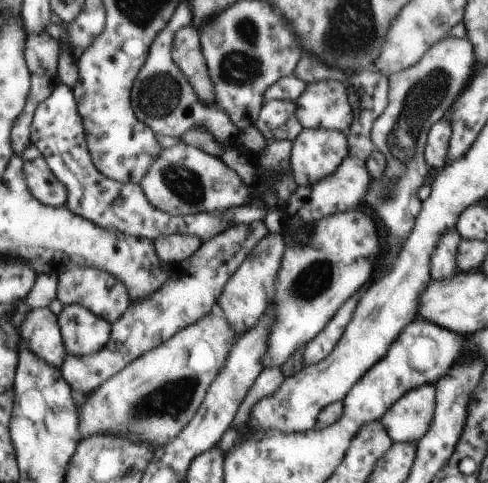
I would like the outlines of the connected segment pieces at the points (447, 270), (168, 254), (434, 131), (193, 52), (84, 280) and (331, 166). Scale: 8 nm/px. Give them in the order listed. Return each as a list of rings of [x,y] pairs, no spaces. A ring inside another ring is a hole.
[[[456,228],[448,230],[448,236],[440,238],[436,250],[430,256],[431,278],[440,281],[459,272],[456,268],[456,254],[461,240],[462,236],[458,236]]]
[[[170,234],[170,236],[158,237],[153,242],[156,244],[157,254],[164,262],[186,260],[202,246],[202,240],[190,234]]]
[[[439,120],[428,132],[424,156],[432,170],[440,171],[446,165],[449,142],[451,139],[451,122]]]
[[[196,26],[181,28],[174,37],[171,56],[186,80],[196,90],[198,98],[204,104],[215,104],[213,80],[209,74],[203,47],[201,42],[198,42],[198,28]]]
[[[99,267],[70,268],[61,271],[58,275],[56,298],[64,306],[79,304],[88,310],[94,310],[94,314],[102,314],[102,318],[110,318],[111,324],[120,320],[132,304],[125,282],[122,282],[117,275],[111,275],[109,271]]]
[[[302,129],[302,132],[293,140],[290,153],[292,176],[297,186],[314,186],[316,182],[332,176],[348,156],[349,144],[347,135],[337,130]]]

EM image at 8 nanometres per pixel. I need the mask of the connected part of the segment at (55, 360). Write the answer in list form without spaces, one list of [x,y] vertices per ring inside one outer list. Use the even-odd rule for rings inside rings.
[[[49,307],[29,310],[25,320],[20,324],[20,336],[36,358],[50,363],[54,368],[62,368],[65,364],[68,351],[65,349],[64,336],[61,334],[60,320]]]

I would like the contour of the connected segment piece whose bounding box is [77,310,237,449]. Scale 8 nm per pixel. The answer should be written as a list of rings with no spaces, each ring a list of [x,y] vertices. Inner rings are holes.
[[[219,310],[210,312],[193,325],[187,326],[169,341],[149,350],[136,361],[129,362],[120,372],[98,388],[92,389],[80,406],[81,439],[98,434],[124,434],[140,438],[150,446],[168,445],[196,416],[204,396],[220,376],[220,368],[232,352],[237,331]]]

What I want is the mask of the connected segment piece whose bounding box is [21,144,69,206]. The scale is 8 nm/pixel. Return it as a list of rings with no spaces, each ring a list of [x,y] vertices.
[[[33,144],[21,156],[25,161],[25,178],[29,190],[46,206],[66,206],[69,202],[69,188],[54,175],[45,155]]]

